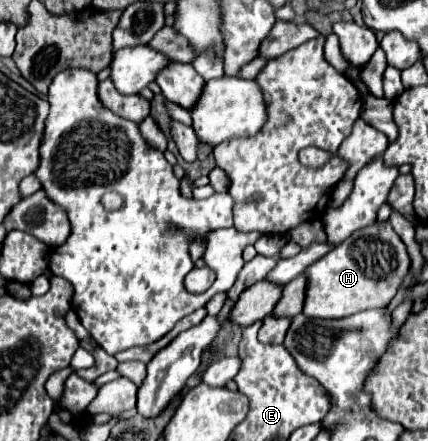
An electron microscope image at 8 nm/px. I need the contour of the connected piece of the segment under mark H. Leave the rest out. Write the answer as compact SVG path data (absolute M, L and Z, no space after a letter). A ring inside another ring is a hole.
M390 222L364 226L306 270L308 290L304 314L308 318L338 320L362 310L384 308L396 296L408 270L410 258L406 254L406 246Z

